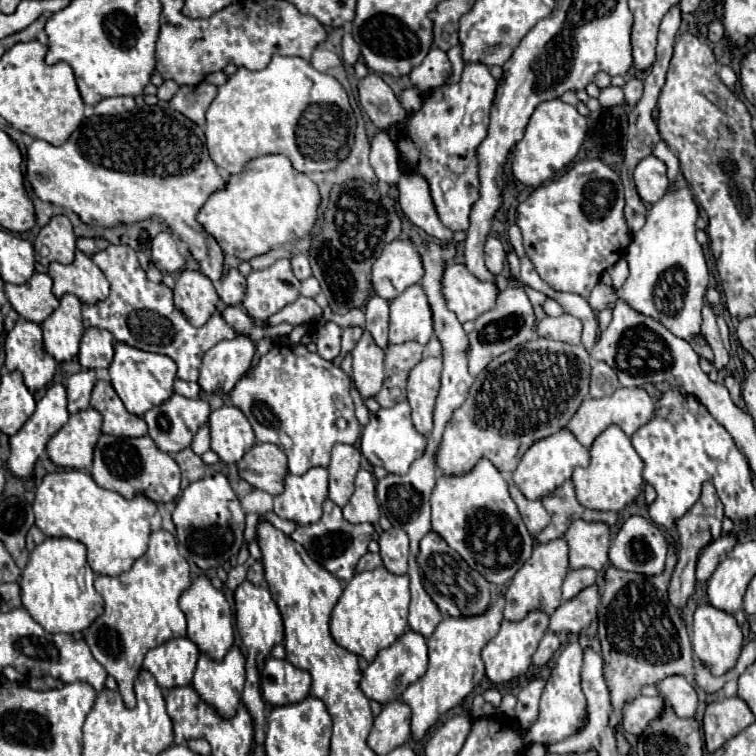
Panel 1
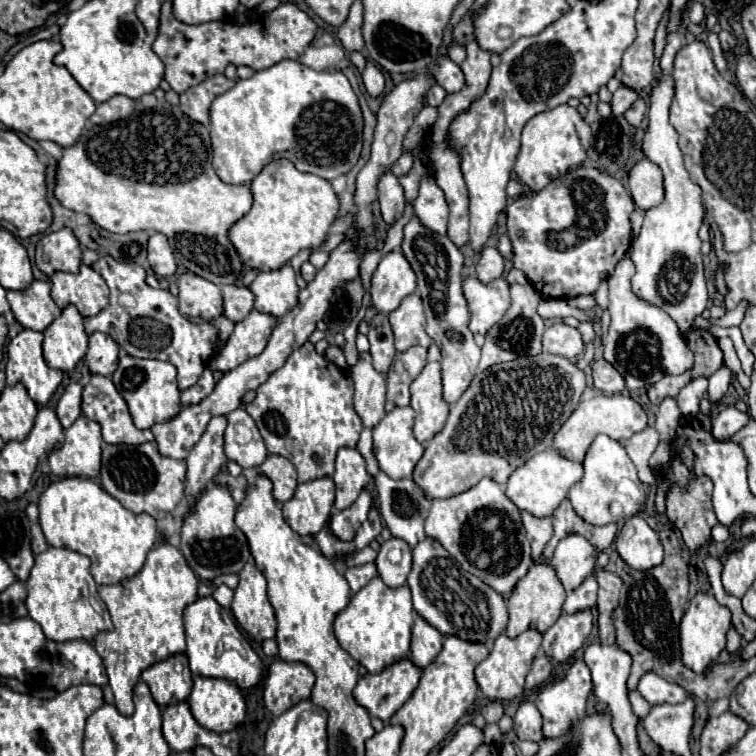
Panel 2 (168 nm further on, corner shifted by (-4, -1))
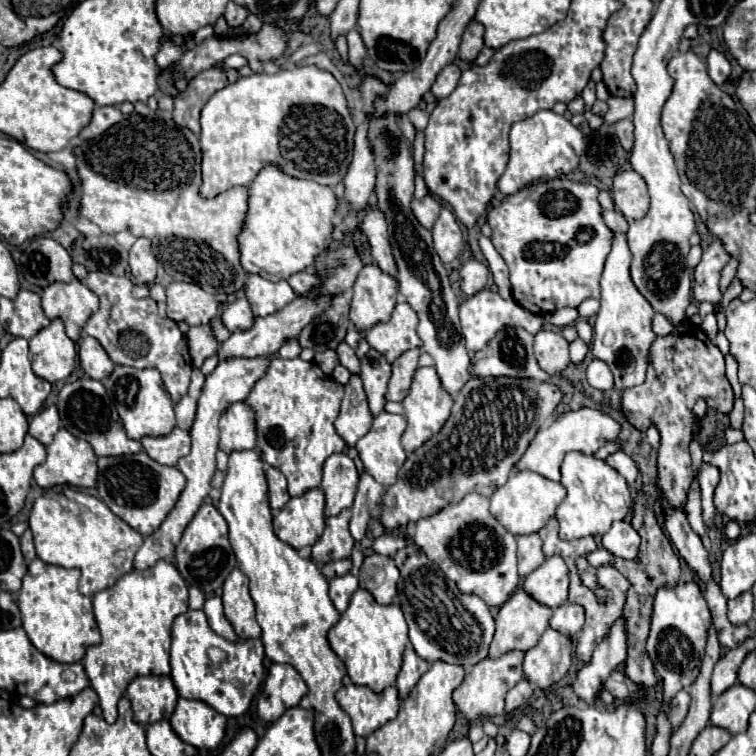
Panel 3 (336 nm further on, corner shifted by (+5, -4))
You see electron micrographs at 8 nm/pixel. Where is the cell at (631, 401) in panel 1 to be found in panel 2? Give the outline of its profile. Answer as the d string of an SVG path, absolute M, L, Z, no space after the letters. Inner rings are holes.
M601 394L591 400L583 400L577 406L577 410L571 414L571 418L557 432L553 446L557 450L561 450L561 454L565 454L567 458L583 462L583 458L597 434L607 434L619 442L627 442L633 434L643 432L645 428L647 428L647 412L643 410L643 406L637 400L633 400L627 394L613 394L613 396Z

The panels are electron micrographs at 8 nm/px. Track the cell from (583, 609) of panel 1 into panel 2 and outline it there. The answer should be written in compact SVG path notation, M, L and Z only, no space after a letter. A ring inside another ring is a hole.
M593 610L561 614L559 620L543 632L543 652L557 662L569 660L589 638L593 628Z

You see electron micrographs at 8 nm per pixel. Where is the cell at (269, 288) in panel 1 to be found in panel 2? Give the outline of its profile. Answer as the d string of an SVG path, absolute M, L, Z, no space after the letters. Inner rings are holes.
M289 264L271 272L259 272L249 288L255 294L257 312L283 316L293 304L297 304L297 274Z

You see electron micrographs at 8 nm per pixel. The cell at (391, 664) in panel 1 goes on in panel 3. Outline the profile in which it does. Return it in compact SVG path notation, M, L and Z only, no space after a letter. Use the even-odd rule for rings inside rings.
M350 683L336 693L336 701L352 719L352 731L356 737L368 737L372 731L392 721L400 707L396 687L374 693L368 687Z

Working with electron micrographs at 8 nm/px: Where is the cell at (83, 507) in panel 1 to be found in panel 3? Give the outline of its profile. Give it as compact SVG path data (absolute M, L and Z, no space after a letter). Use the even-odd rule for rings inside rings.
M70 487L46 491L38 497L28 523L34 533L36 555L48 565L80 569L80 593L86 597L112 587L122 575L130 573L134 555L144 541L138 531L114 515L100 499Z

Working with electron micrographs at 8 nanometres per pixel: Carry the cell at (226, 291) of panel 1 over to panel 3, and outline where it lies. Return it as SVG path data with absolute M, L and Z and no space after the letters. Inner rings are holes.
M238 297L234 303L222 303L222 323L228 331L246 331L254 325L254 313L246 297Z

